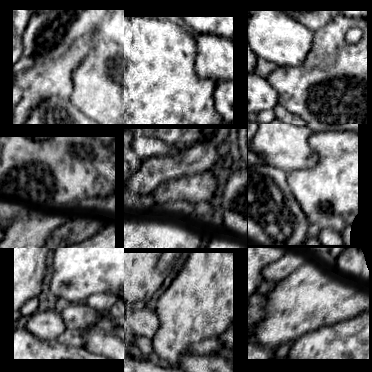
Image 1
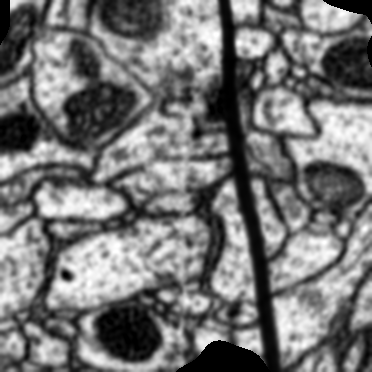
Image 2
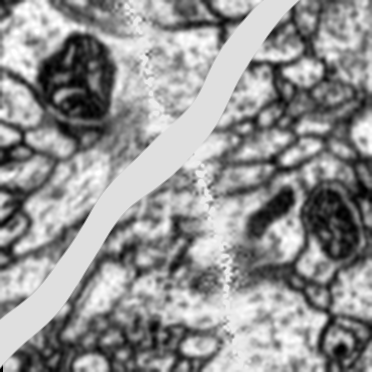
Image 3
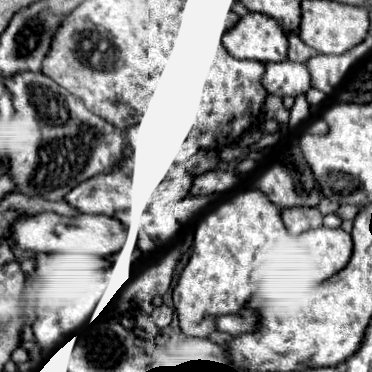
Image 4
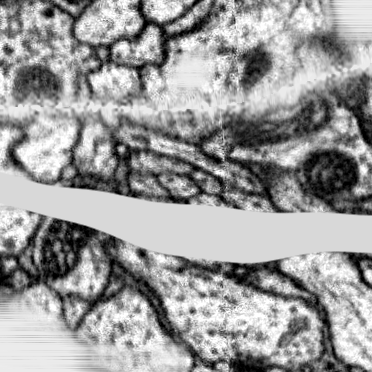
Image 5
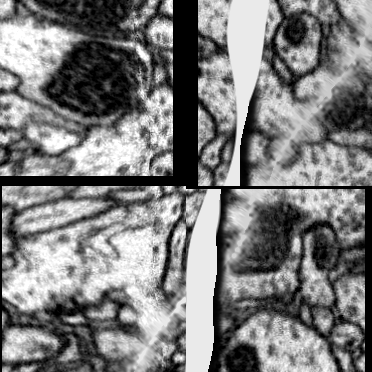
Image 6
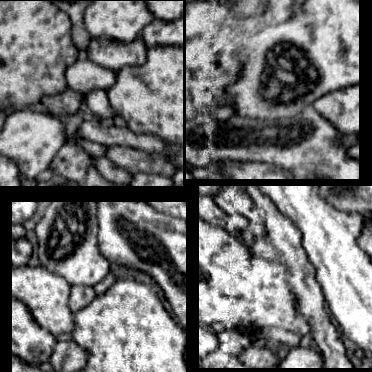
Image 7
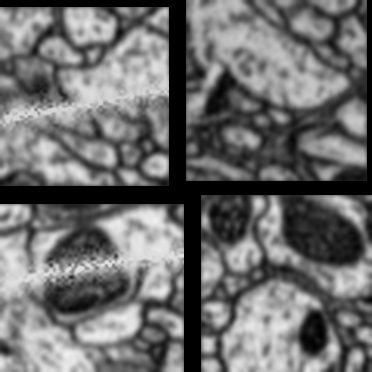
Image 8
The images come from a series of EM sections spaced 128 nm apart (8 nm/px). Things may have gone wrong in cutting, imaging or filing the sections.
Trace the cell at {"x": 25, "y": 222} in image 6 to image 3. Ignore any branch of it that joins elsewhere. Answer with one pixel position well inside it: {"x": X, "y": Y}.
{"x": 1, "y": 239}

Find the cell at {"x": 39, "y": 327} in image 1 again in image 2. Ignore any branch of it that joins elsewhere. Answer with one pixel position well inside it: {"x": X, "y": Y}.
{"x": 48, "y": 351}

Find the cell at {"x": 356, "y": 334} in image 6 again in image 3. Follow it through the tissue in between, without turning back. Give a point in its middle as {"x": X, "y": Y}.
{"x": 338, "y": 343}

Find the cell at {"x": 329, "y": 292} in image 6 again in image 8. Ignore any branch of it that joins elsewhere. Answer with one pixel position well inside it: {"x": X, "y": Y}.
{"x": 228, "y": 217}

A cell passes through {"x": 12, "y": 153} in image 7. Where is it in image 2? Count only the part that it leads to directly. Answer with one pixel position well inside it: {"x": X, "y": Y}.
{"x": 278, "y": 110}

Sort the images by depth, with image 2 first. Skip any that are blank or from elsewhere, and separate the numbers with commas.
2, 4, 1, 5, 7, 3, 8, 6

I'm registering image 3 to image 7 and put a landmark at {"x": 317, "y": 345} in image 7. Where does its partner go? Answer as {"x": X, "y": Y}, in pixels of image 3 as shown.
{"x": 77, "y": 350}

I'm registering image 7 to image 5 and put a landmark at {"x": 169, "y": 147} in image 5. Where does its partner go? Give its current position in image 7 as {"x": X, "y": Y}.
{"x": 165, "y": 150}

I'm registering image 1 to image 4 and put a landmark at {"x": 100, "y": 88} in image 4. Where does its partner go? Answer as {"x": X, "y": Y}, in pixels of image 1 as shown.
{"x": 106, "y": 100}

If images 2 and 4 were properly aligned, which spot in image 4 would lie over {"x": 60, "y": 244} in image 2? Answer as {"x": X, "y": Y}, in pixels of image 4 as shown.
{"x": 29, "y": 284}

